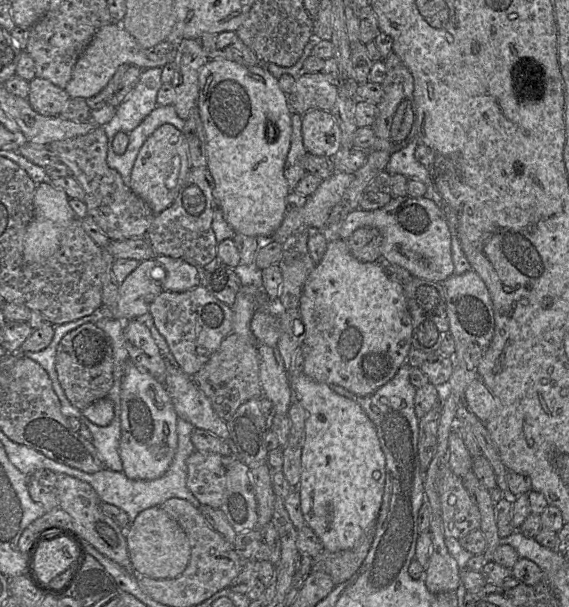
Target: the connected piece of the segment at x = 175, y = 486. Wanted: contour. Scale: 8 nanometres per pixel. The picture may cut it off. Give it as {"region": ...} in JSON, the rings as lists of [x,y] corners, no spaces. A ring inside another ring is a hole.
{"region":[[[178,418],[177,421],[177,435],[178,435],[178,447],[173,458],[173,461],[166,471],[166,473],[155,480],[132,480],[129,479],[123,472],[115,472],[110,469],[103,469],[96,473],[86,473],[81,470],[74,469],[74,474],[79,480],[87,482],[98,494],[102,502],[112,504],[119,507],[129,517],[129,524],[131,525],[137,515],[145,509],[160,506],[166,500],[171,498],[180,498],[187,500],[196,508],[201,506],[201,503],[193,495],[193,493],[187,487],[187,459],[195,451],[194,445],[191,441],[191,435],[194,430],[194,426],[184,419]]]}

